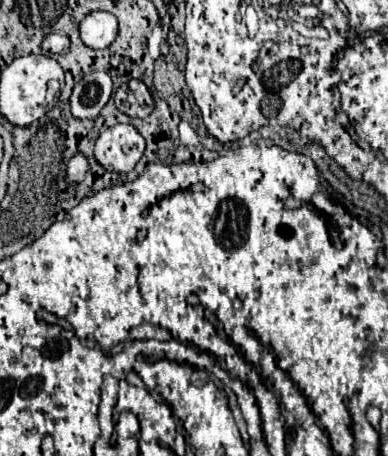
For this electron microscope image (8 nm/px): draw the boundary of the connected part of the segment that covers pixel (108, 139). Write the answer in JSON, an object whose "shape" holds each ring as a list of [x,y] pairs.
{"shape":[[[115,124],[103,130],[95,144],[95,158],[113,172],[129,172],[145,152],[145,138],[131,124]]]}

